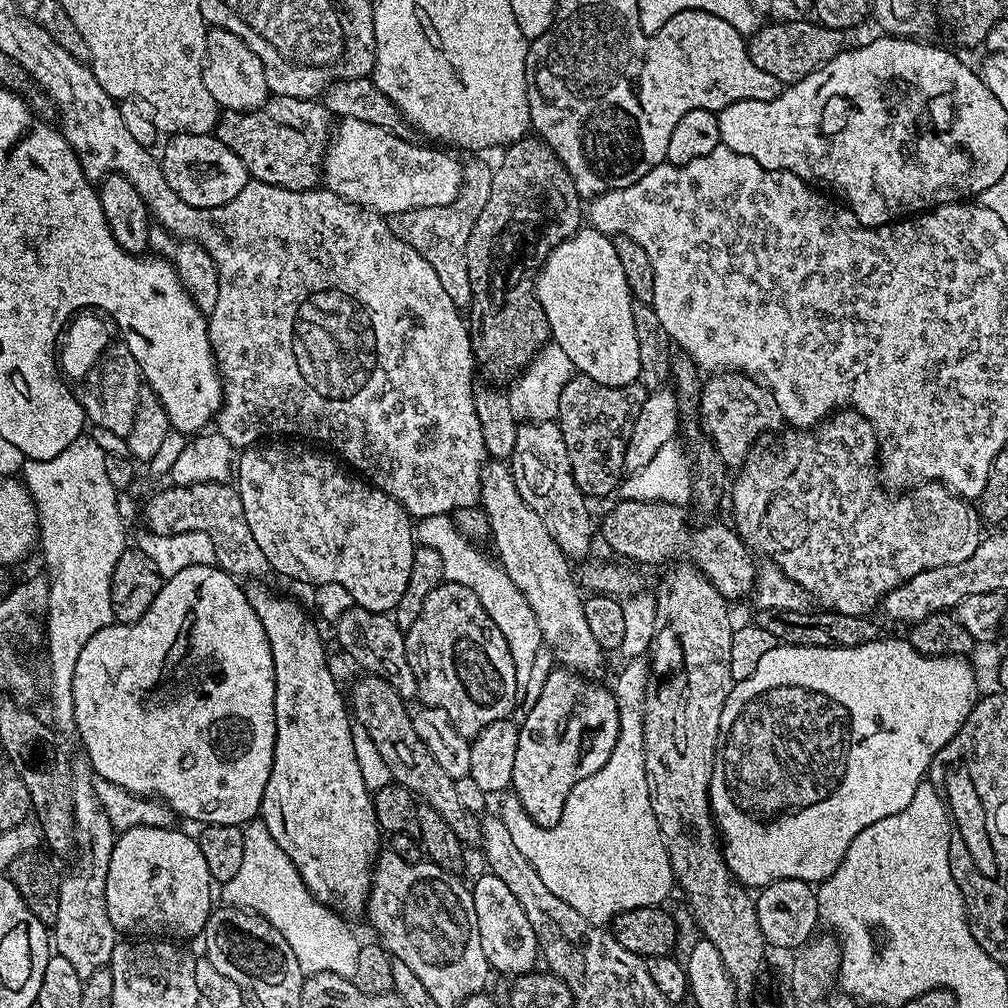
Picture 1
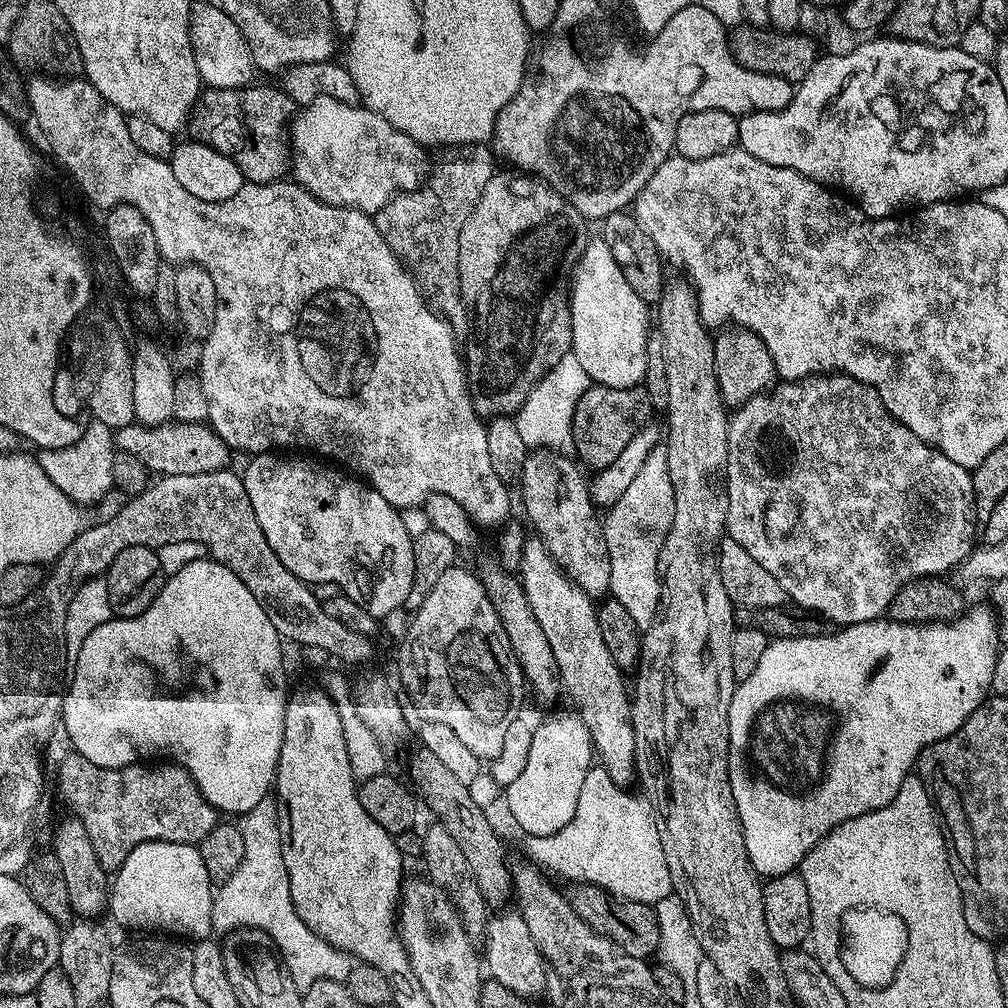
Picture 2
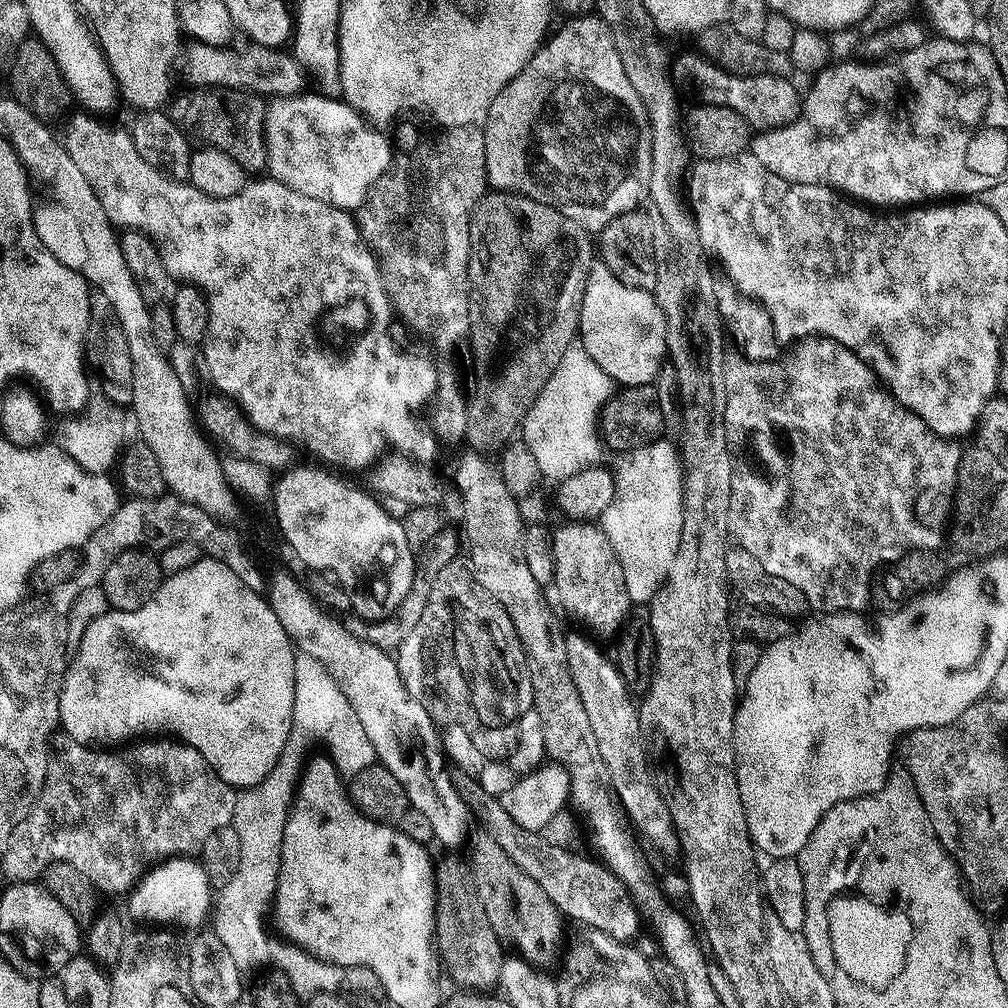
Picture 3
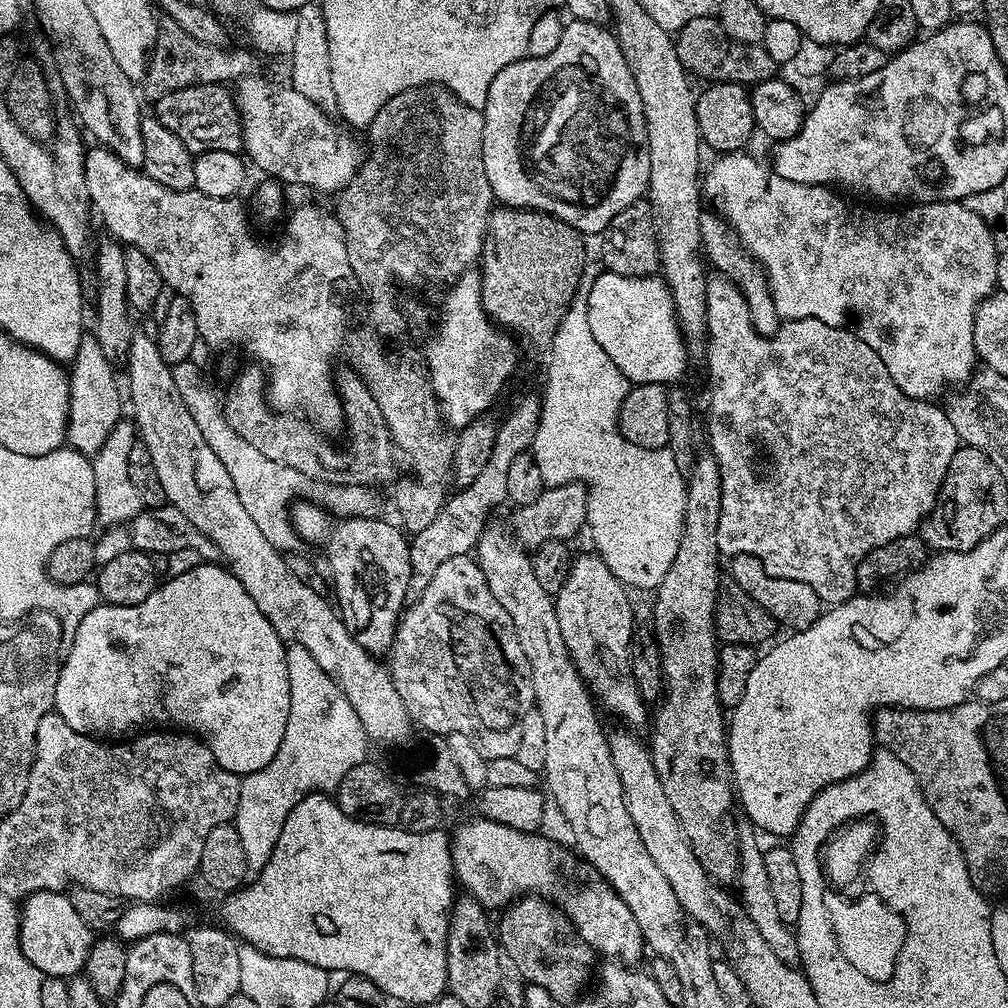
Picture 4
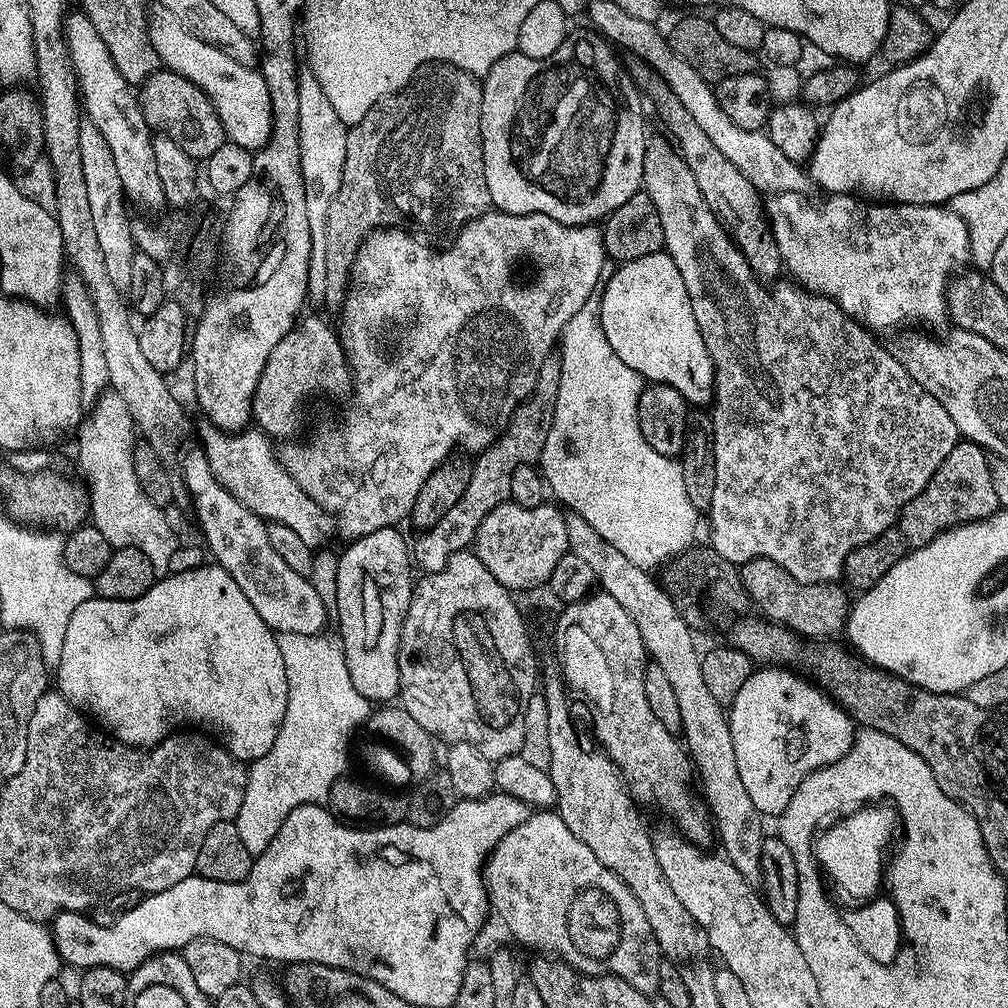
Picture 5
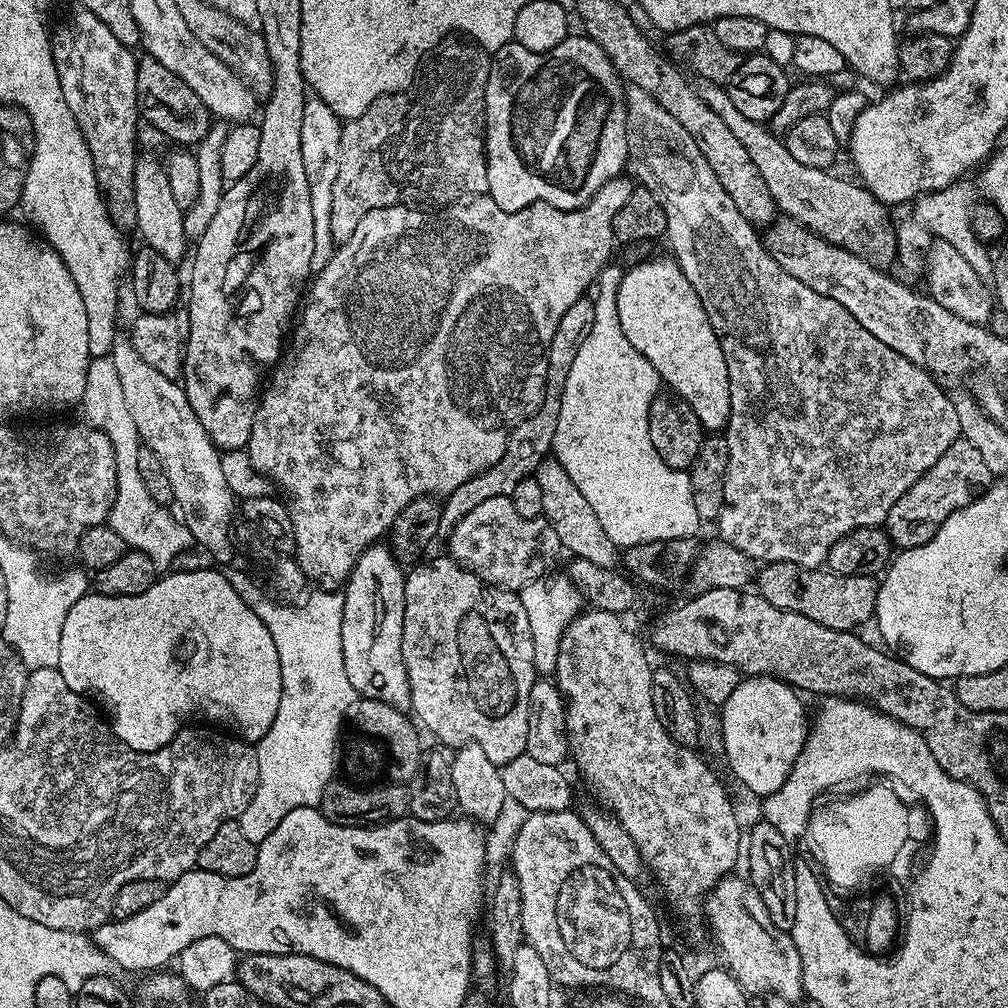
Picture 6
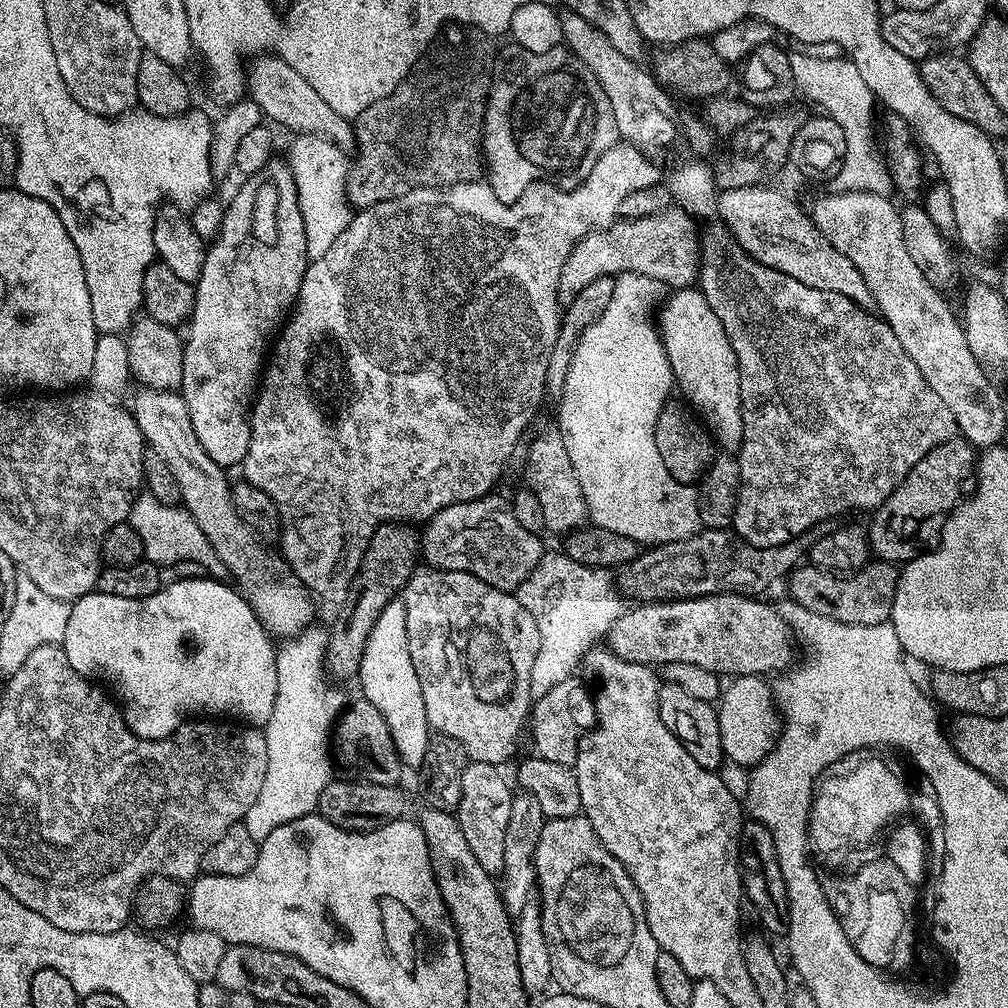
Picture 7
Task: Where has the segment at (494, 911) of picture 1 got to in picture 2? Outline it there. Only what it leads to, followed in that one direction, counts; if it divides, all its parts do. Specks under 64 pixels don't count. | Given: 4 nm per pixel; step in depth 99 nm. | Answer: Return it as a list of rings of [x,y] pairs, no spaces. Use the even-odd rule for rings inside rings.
[[[519,911],[500,912],[493,920],[491,917],[482,933],[482,939],[482,960],[491,979],[502,982],[502,986],[510,986],[510,990],[518,994],[533,998],[539,997],[539,992],[543,993],[547,989],[550,975],[548,966],[530,935],[530,926],[526,926]]]

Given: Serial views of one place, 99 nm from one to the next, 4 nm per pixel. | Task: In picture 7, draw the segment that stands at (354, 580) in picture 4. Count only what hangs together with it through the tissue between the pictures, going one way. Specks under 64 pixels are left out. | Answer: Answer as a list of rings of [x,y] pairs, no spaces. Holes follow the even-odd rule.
[[[397,598],[389,602],[378,614],[378,618],[372,624],[372,629],[364,639],[364,649],[360,659],[360,671],[358,681],[363,699],[378,706],[382,718],[386,718],[386,726],[390,726],[390,738],[394,738],[394,746],[400,755],[401,765],[418,766],[426,754],[426,746],[430,739],[430,729],[426,718],[426,702],[422,702],[422,686],[418,682],[418,674],[414,670],[414,662],[410,658],[408,639],[406,638],[406,606],[403,599]]]

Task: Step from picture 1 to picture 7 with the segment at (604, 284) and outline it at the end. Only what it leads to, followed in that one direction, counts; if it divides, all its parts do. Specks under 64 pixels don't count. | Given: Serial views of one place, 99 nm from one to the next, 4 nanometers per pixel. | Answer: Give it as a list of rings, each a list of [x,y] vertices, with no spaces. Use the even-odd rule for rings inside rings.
[[[696,286],[675,289],[663,301],[659,312],[660,341],[664,343],[666,358],[670,358],[675,387],[685,396],[681,397],[690,405],[691,411],[711,432],[713,441],[725,453],[739,453],[742,442],[742,386],[738,358],[734,358],[734,346],[730,346],[730,338],[726,338],[726,330],[722,330],[718,314],[710,310],[710,302],[706,302]]]

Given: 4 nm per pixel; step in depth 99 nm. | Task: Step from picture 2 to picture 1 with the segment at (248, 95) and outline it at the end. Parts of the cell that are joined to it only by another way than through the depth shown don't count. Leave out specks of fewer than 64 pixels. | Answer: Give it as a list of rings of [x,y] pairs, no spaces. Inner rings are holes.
[[[272,96],[261,108],[256,108],[253,112],[225,111],[216,122],[214,135],[231,152],[238,154],[251,179],[261,180],[270,186],[286,190],[311,192],[321,183],[324,155],[328,153],[328,141],[333,131],[334,117],[319,99],[299,100],[289,96]]]

